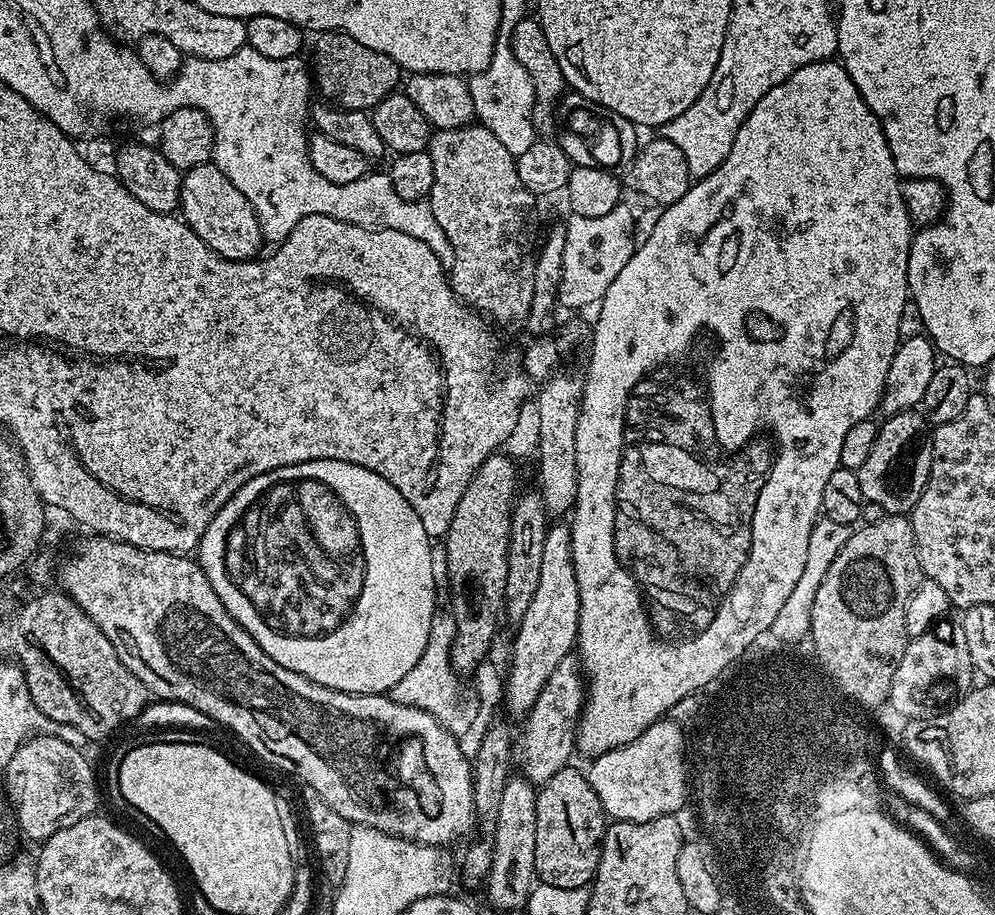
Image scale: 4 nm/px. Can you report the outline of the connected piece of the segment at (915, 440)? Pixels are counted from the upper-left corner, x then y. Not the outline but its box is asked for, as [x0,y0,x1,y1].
[855,410,932,514]

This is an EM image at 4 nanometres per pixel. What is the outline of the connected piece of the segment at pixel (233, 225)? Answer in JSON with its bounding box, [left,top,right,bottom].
[179,162,265,260]

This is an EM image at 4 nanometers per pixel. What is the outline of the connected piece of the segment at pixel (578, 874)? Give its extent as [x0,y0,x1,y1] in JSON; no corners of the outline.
[534,766,606,888]

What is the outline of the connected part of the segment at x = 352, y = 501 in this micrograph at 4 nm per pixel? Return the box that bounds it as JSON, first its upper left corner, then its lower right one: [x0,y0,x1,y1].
[198,460,438,694]

